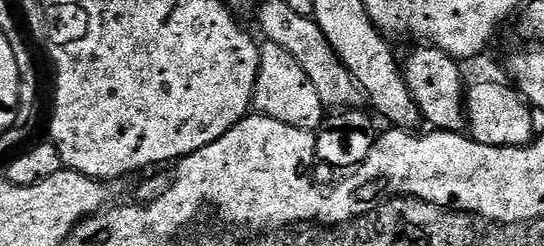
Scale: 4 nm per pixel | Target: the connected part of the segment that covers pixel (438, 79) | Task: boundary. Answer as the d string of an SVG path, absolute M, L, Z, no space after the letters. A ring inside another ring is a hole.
M419 45L402 64L403 76L417 101L417 109L424 124L437 131L463 133L468 130L467 97L463 85L463 71L452 55L446 55L440 47Z

